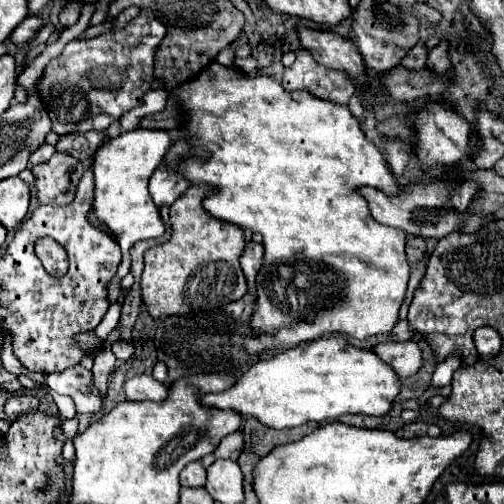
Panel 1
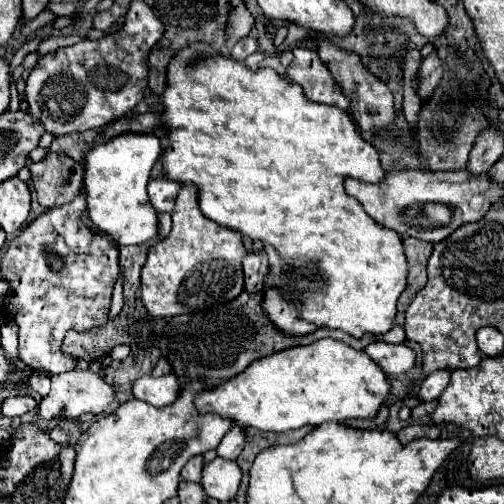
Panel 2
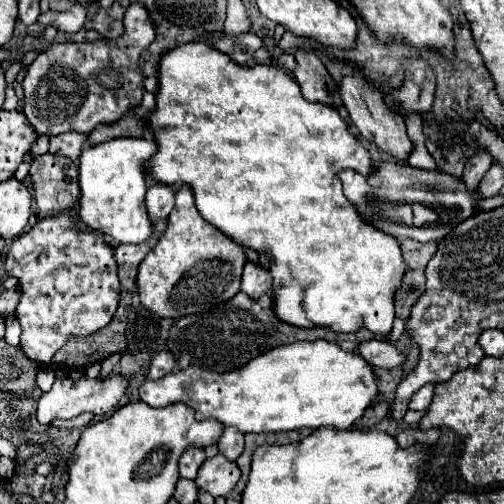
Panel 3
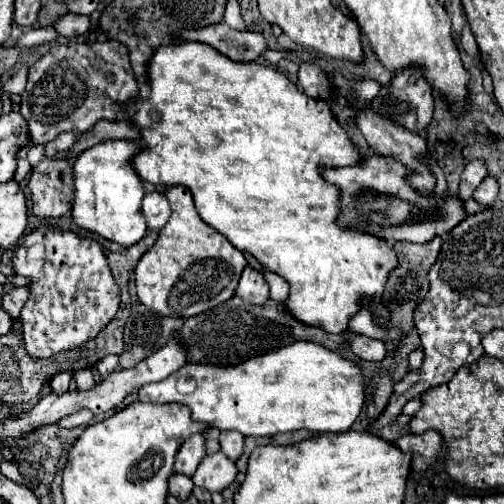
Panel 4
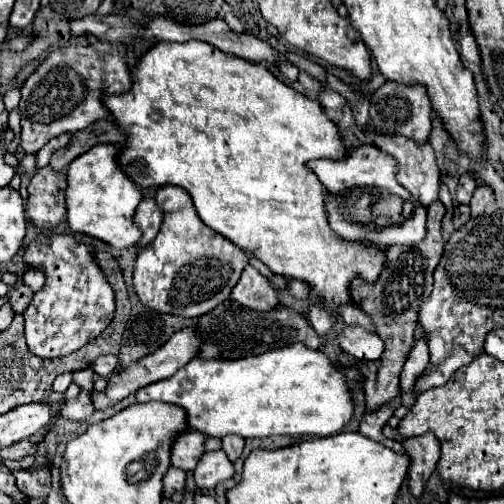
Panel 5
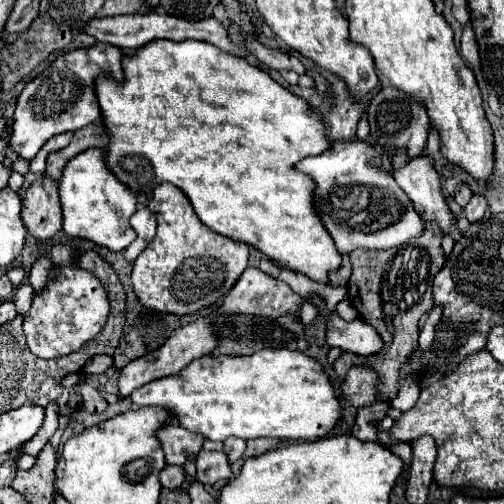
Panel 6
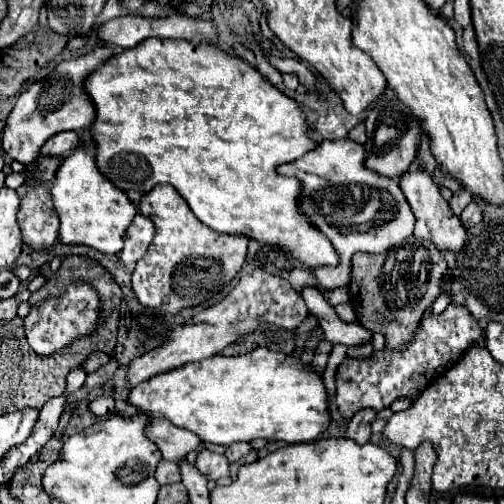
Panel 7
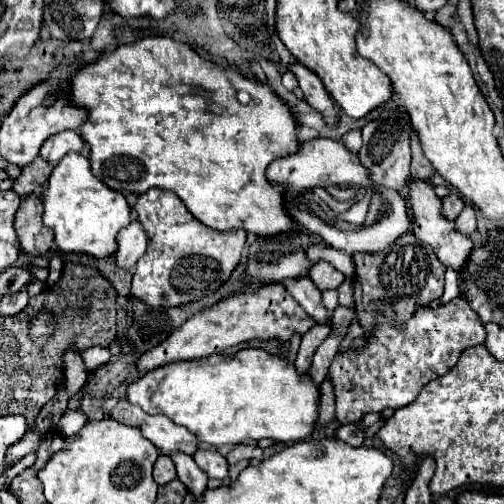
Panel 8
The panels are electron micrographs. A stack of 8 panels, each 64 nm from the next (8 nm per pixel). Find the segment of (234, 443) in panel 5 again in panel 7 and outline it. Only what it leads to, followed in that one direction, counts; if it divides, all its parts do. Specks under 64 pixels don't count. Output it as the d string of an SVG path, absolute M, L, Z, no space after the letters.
M230 444L230 446L226 448L226 458L228 458L230 462L238 462L238 460L244 458L248 452L250 452L250 444Z

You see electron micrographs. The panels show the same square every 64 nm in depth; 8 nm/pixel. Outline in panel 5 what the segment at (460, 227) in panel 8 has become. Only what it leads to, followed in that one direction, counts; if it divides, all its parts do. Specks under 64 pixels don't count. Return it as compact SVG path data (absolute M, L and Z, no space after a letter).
M480 184L470 200L470 206L472 206L472 216L478 216L478 214L484 214L488 202L494 202L494 192L488 184Z

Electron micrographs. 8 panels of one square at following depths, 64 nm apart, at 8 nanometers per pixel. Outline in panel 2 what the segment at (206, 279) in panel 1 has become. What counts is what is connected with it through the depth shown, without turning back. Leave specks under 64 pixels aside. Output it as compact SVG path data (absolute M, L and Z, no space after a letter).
M192 184L182 186L174 210L172 210L172 232L168 238L160 240L154 248L148 250L148 260L142 268L142 302L150 316L178 316L184 312L196 312L196 308L210 308L214 304L226 304L234 300L244 290L242 276L242 258L246 256L244 242L238 232L232 232L212 220L208 220L198 206L198 188Z

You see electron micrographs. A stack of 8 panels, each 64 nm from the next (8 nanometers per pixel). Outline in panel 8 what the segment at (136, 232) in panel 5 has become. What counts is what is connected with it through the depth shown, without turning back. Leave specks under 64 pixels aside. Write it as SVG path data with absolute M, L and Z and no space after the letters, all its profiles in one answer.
M72 152L60 160L44 188L44 224L54 230L54 244L62 252L84 252L96 258L112 256L118 248L116 234L130 224L130 206L122 192L108 188L92 176L90 160Z

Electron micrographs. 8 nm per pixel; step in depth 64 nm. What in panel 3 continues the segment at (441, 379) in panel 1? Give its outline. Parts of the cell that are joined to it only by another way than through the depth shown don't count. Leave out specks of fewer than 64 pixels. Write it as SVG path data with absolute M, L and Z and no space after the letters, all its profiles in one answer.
M426 384L422 386L410 400L410 410L426 410L432 402L432 396L434 396L434 388L436 384Z

